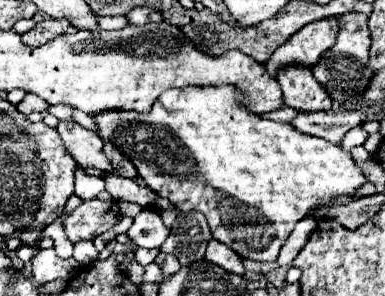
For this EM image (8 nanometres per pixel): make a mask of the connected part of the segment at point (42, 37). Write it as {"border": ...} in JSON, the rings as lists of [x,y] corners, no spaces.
{"border":[[[46,18],[46,20],[38,22],[30,32],[22,34],[22,42],[36,48],[36,46],[44,46],[46,42],[54,40],[60,34],[74,34],[74,32],[78,32],[78,28],[70,20]]]}

